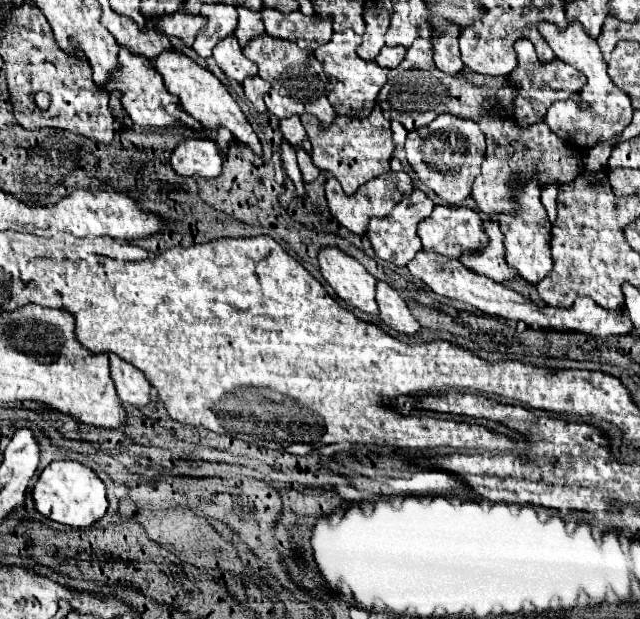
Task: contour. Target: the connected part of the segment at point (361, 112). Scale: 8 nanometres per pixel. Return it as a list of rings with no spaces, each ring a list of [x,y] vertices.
[[[353,30],[335,32],[331,42],[327,42],[325,46],[315,50],[315,58],[319,58],[319,62],[323,62],[325,74],[333,82],[333,88],[329,90],[327,98],[329,98],[331,106],[335,108],[335,112],[347,114],[353,118],[365,118],[371,112],[371,108],[375,106],[375,98],[377,98],[379,90],[387,82],[389,70],[381,68],[377,62],[361,60],[355,52],[357,46],[359,46],[359,36]]]

